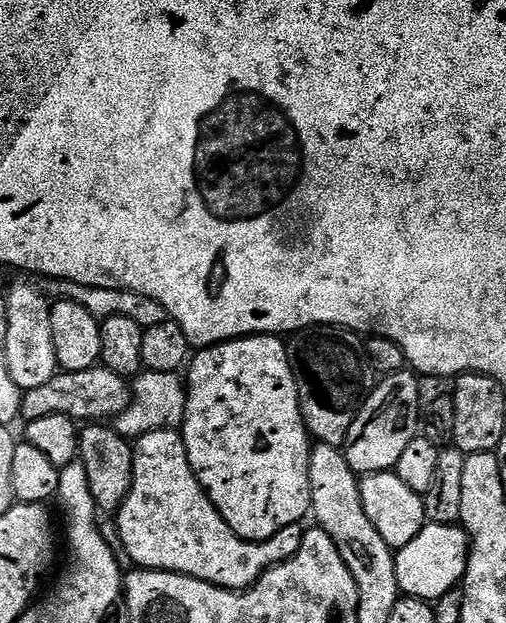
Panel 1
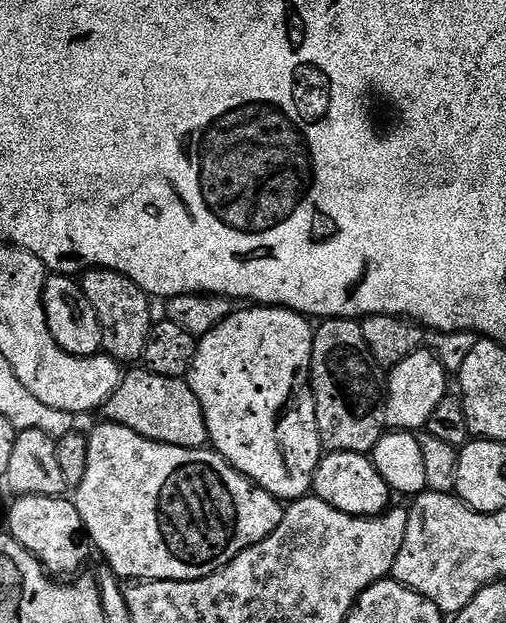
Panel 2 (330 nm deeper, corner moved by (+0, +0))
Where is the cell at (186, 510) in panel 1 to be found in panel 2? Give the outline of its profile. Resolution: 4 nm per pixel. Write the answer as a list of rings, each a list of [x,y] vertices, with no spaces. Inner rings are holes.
[[[101,422],[93,432],[89,431],[87,437],[86,474],[82,477],[80,485],[74,489],[74,503],[84,523],[84,532],[90,541],[91,547],[95,551],[97,548],[104,555],[104,560],[108,563],[105,565],[121,581],[201,580],[210,574],[214,574],[234,558],[238,558],[238,554],[242,554],[250,546],[254,546],[270,534],[274,534],[274,530],[278,530],[278,526],[282,522],[285,505],[277,500],[275,496],[271,496],[266,490],[262,490],[258,485],[252,483],[251,480],[246,479],[238,469],[232,468],[225,462],[220,453],[215,450],[209,450],[207,447],[183,448],[182,446],[159,444],[153,440],[147,440],[142,434],[138,434],[126,426],[107,422]]]

